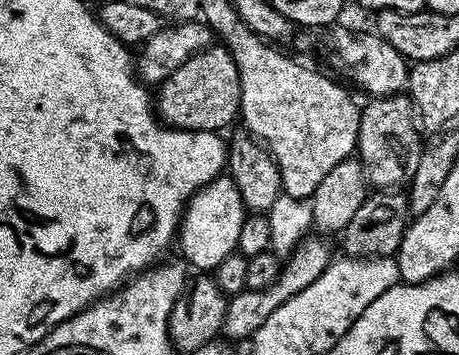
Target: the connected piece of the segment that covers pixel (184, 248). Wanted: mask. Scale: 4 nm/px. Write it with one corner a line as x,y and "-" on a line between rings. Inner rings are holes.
224,173
196,191
183,208
177,228
177,247
184,255
182,258
199,273
214,272
225,257
236,254
239,238
245,235
243,221
245,208
241,201
241,193
237,193
237,185
231,180
230,174

